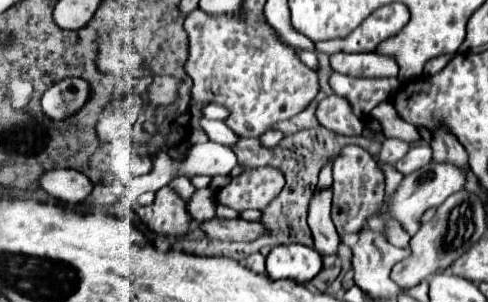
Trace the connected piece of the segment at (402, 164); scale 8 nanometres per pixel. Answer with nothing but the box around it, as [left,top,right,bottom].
[395,143,431,175]

